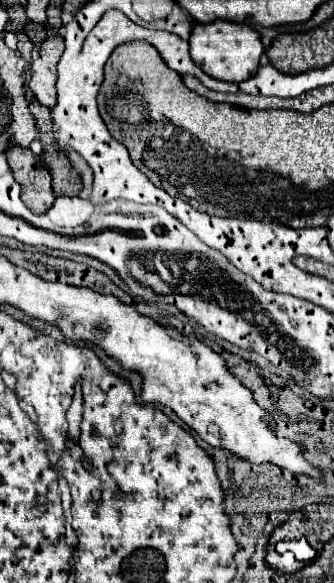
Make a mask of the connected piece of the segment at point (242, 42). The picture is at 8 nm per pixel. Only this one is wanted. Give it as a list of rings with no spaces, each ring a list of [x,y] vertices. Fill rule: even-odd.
[[[219,20],[211,24],[195,24],[191,38],[191,58],[209,76],[223,82],[243,82],[251,78],[259,68],[259,58],[263,54],[263,44],[259,34],[251,26]]]

